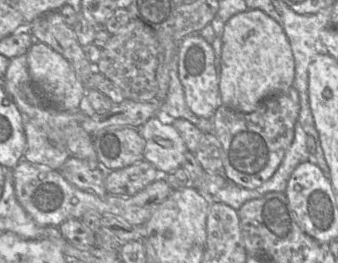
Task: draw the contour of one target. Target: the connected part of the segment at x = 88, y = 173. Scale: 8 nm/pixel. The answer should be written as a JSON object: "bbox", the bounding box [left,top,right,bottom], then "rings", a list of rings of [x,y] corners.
{"bbox":[58,157,107,196],"rings":[[[68,157],[58,171],[68,182],[81,190],[99,196],[107,194],[104,184],[106,171],[102,167],[91,168],[84,160]]]}

